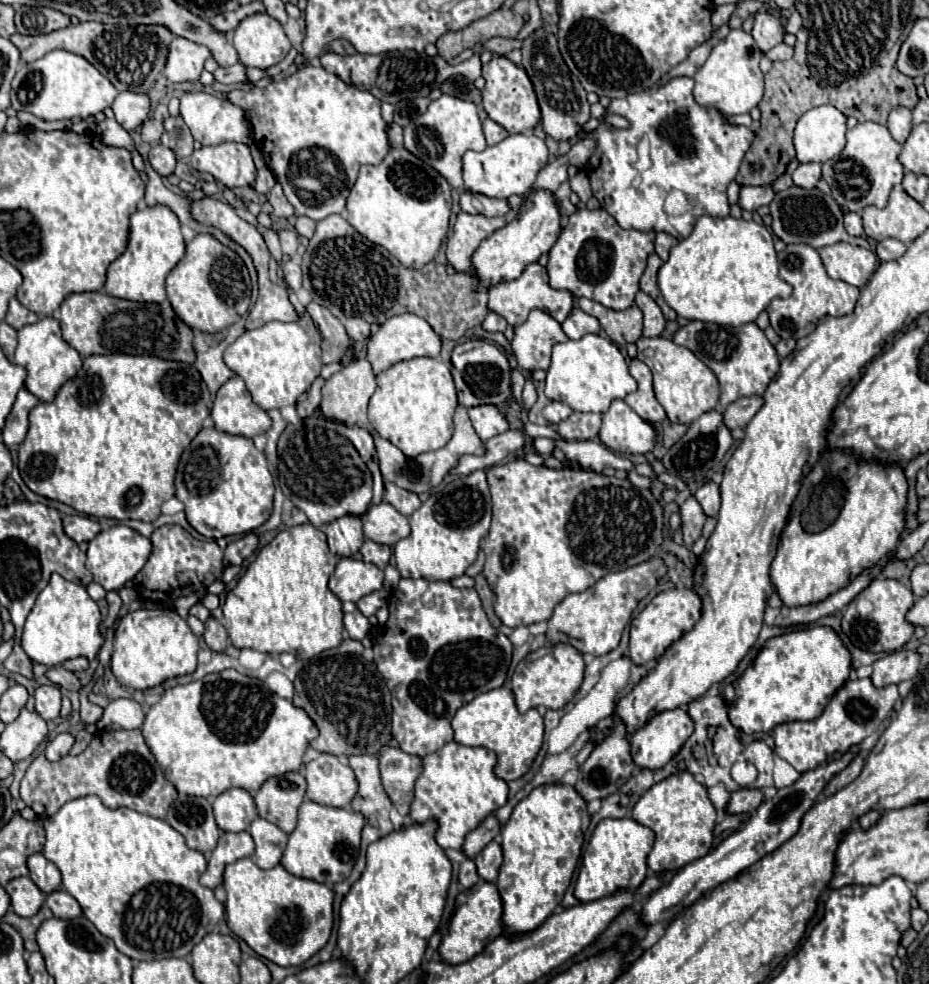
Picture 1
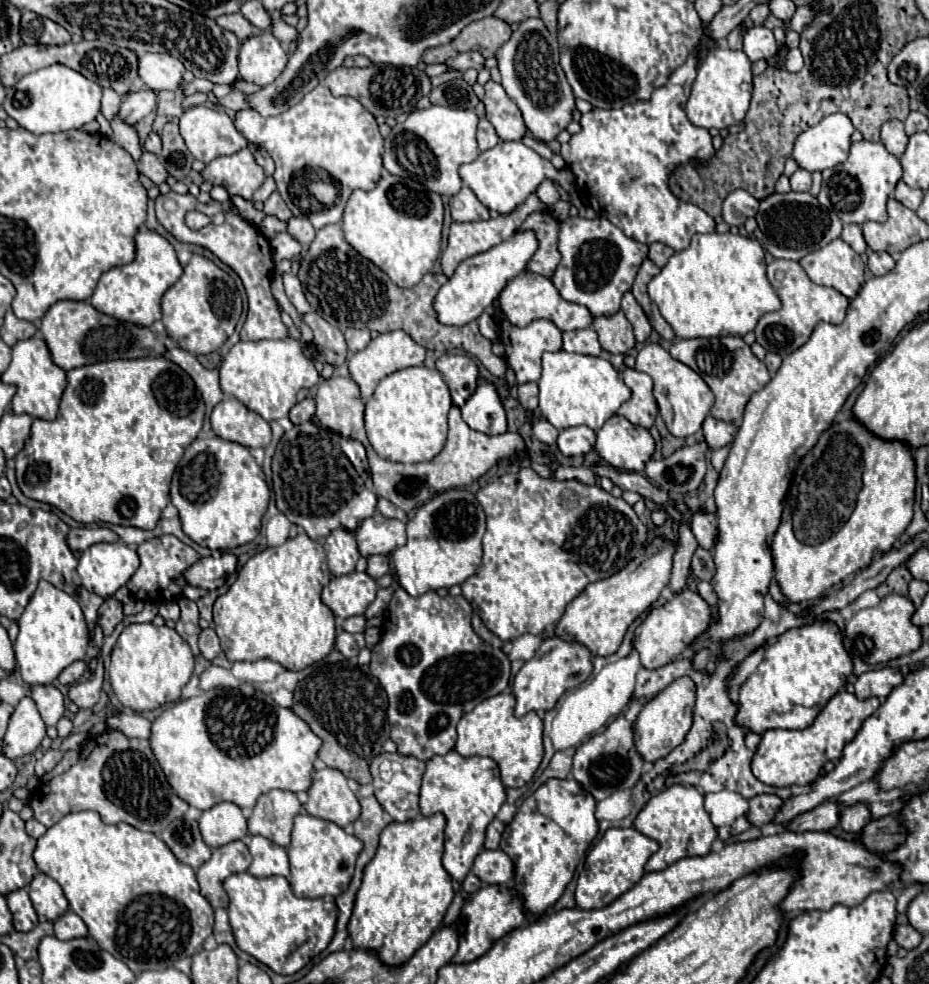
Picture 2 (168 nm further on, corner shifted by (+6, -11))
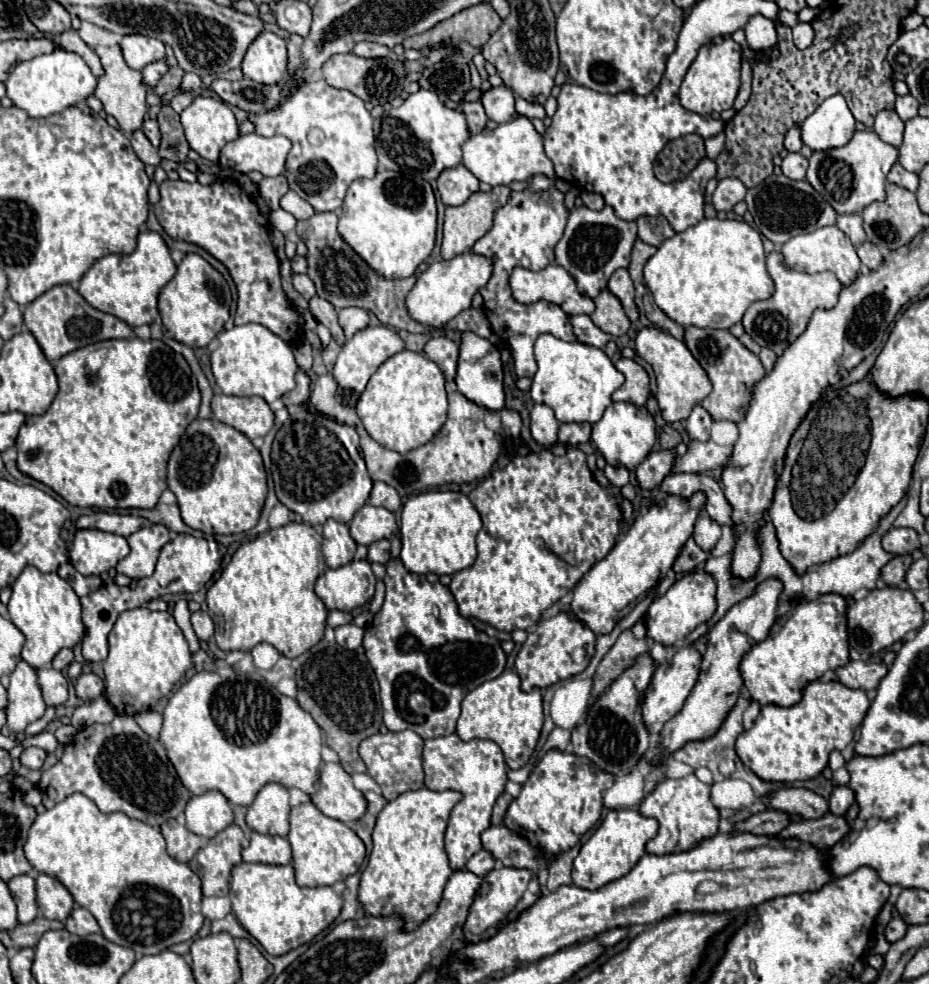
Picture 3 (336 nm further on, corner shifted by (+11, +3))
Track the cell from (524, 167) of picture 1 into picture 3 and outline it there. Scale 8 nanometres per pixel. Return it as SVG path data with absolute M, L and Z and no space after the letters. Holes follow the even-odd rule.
M516 114L512 120L498 124L494 130L482 130L474 136L470 136L464 146L464 166L480 180L490 186L500 186L500 184L510 184L514 180L528 180L528 176L534 174L546 174L556 178L552 172L552 162L544 154L544 144L542 136L536 132L532 126L530 118Z

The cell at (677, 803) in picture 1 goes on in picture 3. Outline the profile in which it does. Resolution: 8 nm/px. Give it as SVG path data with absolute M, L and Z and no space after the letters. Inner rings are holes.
M694 774L680 780L662 780L656 790L644 798L640 804L640 812L644 816L652 816L658 820L660 830L656 838L646 844L648 854L676 854L686 852L700 844L706 838L718 834L718 808L710 800L710 784L700 782Z

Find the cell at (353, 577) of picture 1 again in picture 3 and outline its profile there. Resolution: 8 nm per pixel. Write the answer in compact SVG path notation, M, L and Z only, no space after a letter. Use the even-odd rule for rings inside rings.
M352 560L340 568L328 568L314 586L314 592L328 610L352 612L374 598L376 576L368 560Z

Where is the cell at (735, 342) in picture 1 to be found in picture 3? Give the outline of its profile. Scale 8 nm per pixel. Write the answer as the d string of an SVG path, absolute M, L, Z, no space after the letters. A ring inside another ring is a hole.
M688 326L684 336L686 346L694 354L694 358L702 364L702 368L708 372L712 380L712 392L702 400L702 406L710 412L712 420L732 420L740 422L744 418L744 412L748 410L752 390L756 382L764 378L764 366L756 354L752 354L736 336L732 336L728 330L712 330L712 328L698 328Z

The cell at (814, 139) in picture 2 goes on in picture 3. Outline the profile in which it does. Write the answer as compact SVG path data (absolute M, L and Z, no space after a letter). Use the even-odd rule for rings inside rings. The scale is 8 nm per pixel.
M840 94L826 98L816 112L802 122L802 142L812 150L844 146L850 142L854 132L856 120Z

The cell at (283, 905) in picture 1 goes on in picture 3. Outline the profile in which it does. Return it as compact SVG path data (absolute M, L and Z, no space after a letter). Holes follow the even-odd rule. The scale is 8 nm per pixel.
M238 864L232 870L230 902L232 912L244 930L272 956L282 956L310 942L338 918L342 908L342 896L338 896L330 886L298 886L292 864Z

